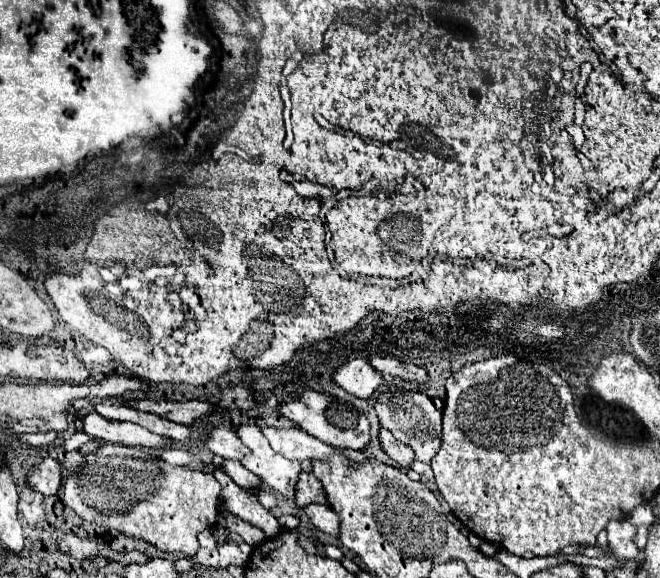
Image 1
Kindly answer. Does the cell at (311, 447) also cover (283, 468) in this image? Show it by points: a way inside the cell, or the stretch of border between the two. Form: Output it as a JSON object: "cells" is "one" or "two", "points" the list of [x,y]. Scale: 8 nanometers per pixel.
{"cells":"two","points":[[259,425],[260,432],[267,438],[268,444],[271,444],[273,451],[300,462]]}

